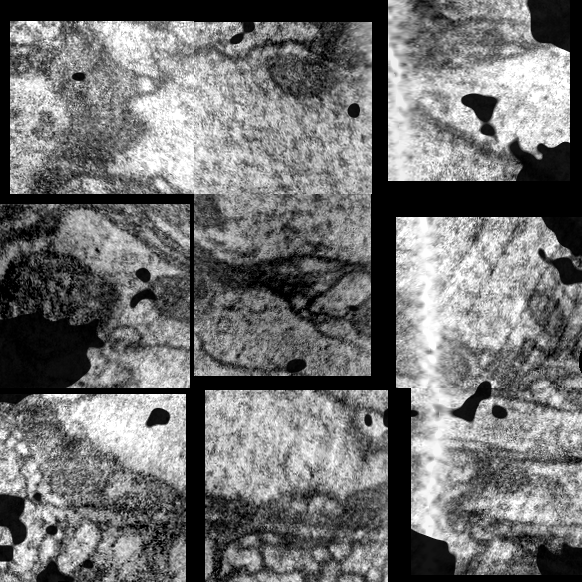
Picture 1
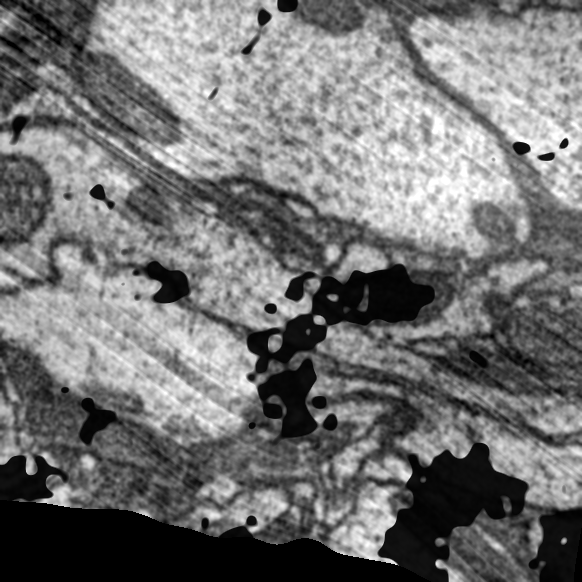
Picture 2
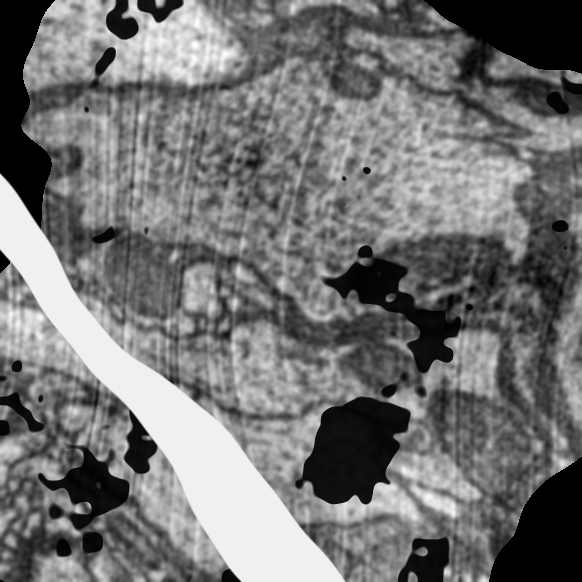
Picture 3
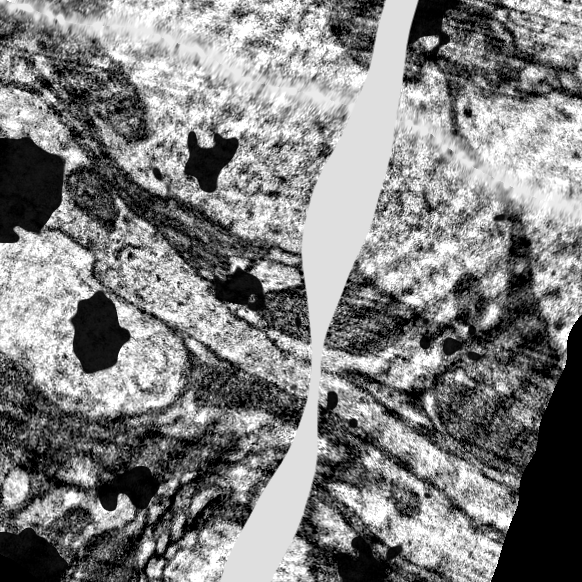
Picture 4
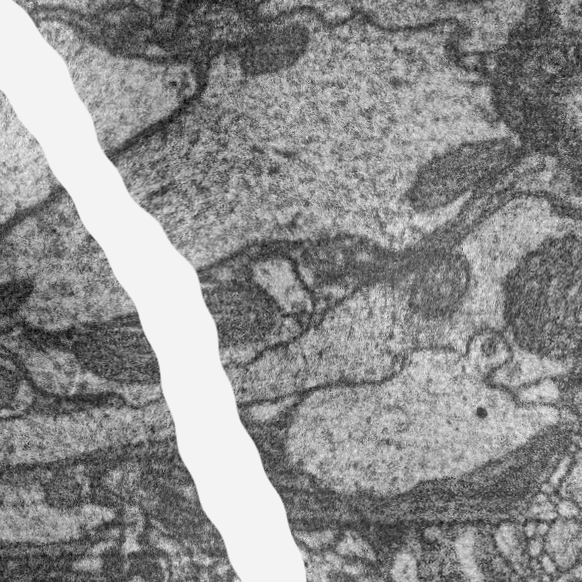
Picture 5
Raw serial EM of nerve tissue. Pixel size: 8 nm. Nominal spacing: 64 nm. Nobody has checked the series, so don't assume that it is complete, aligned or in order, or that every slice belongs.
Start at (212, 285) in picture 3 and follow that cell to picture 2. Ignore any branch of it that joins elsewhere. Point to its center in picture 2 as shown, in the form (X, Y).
(363, 259)

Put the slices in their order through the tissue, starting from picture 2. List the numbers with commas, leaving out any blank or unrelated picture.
2, 4, 5, 1, 3

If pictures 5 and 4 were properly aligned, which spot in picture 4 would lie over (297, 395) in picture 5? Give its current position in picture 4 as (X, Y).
(203, 350)

